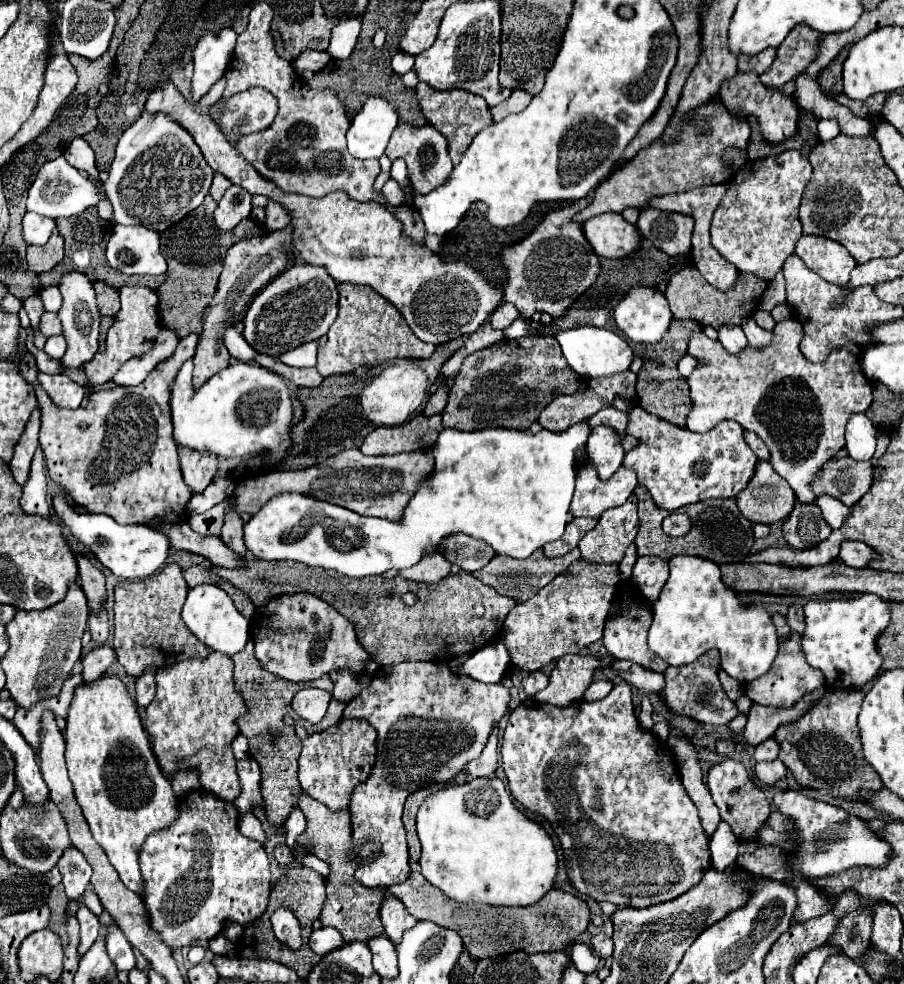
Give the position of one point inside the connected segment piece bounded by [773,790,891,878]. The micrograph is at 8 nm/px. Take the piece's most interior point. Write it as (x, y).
(830, 841)

